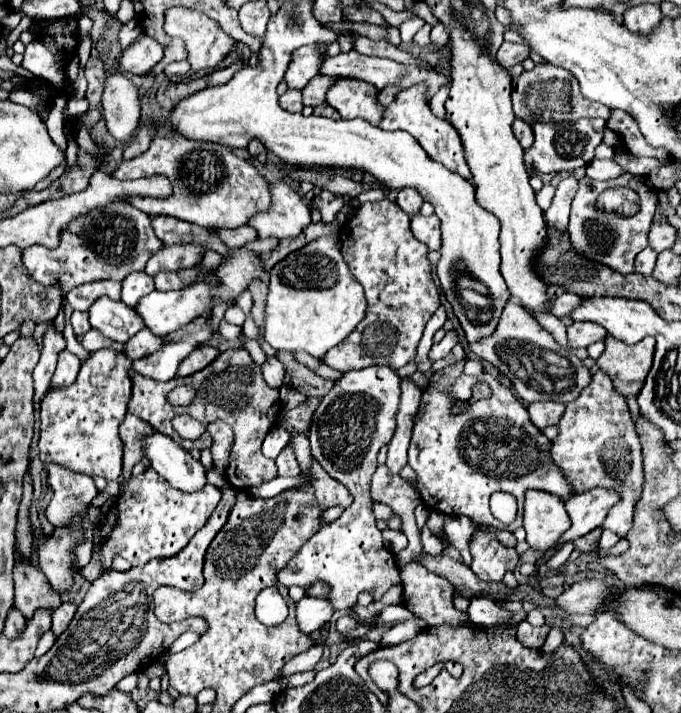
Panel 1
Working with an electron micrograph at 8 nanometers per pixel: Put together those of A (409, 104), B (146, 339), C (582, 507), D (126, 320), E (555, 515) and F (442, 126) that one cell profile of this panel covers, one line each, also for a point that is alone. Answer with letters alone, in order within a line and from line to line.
A F
B
C
D
E

